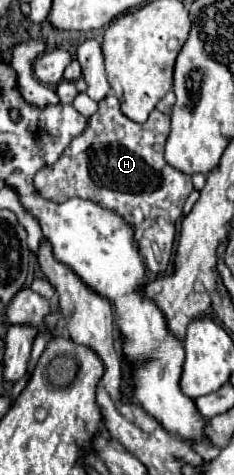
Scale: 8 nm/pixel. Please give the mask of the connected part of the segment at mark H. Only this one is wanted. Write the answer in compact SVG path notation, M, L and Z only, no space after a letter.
M109 94L105 100L99 102L99 110L89 118L87 130L81 136L71 140L71 144L63 150L63 156L55 164L43 166L33 178L35 190L47 200L63 202L73 196L79 196L79 198L93 200L93 202L101 204L103 208L111 208L117 214L121 214L129 224L135 226L135 240L145 256L147 268L153 274L165 274L169 268L169 260L173 254L173 242L175 242L175 234L177 234L175 224L181 216L187 196L193 192L191 176L175 170L163 158L165 142L167 142L167 136L171 130L169 126L171 126L169 116L159 110L153 110L149 120L143 124L129 120L127 116L123 116L123 112L119 108L119 100L113 94Z

